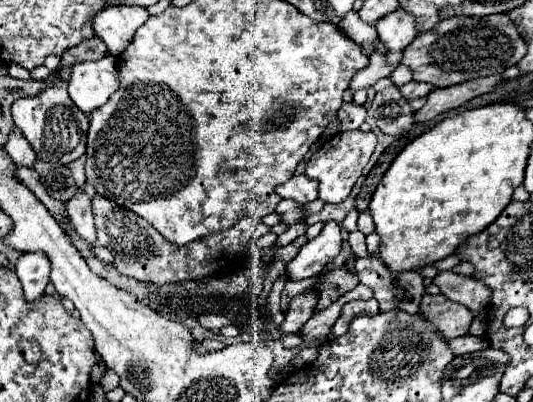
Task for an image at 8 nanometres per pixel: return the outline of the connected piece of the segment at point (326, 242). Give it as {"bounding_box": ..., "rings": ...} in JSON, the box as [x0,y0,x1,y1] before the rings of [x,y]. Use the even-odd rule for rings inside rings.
{"bounding_box":[285,220,341,280],"rings":[[[329,220],[323,228],[323,232],[309,240],[295,260],[291,260],[285,268],[285,276],[289,280],[303,280],[319,276],[327,266],[333,262],[333,258],[341,250],[341,226],[335,220]]]}

